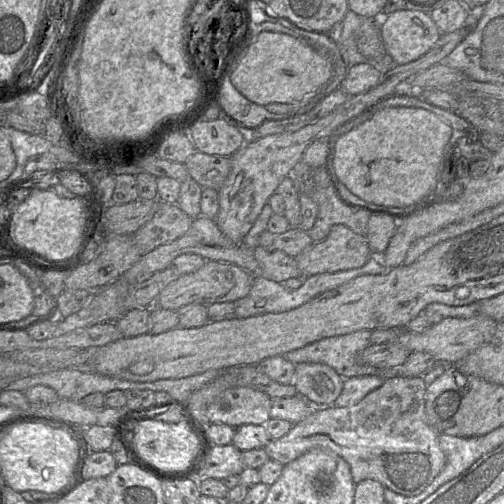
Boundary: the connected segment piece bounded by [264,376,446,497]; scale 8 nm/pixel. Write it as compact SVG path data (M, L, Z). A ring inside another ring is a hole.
M391 377L386 379L383 385L369 394L367 394L361 401L350 407L340 407L336 408L334 406L325 406L325 407L315 407L312 413L307 416L300 423L293 425L290 432L287 433L282 438L277 440L270 440L264 447L266 453L268 454L271 460L277 461L283 465L286 465L293 460L297 459L301 455L305 454L308 451L314 449L322 449L332 452L341 458L343 458L350 467L351 476L353 482L358 484L359 482L367 479L375 480L380 482L385 488L392 490L398 494L413 497L422 493L428 485L430 485L434 479L439 475L446 464L446 457L442 451L439 444L439 435L431 427L428 422L427 414L425 410L425 395L426 395L427 385L425 384L423 377Z

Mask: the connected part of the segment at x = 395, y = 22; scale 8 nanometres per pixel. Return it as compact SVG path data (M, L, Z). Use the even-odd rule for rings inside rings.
M398 10L381 17L382 41L395 65L420 58L434 46L441 34L427 12Z

